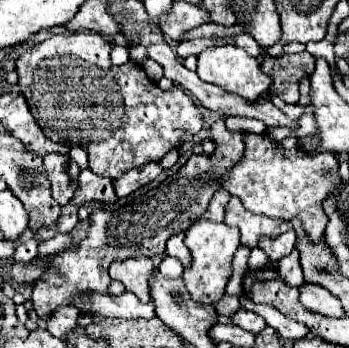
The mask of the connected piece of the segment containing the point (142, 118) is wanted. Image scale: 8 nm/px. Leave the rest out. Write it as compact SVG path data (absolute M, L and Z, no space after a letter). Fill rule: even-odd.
M63 33L39 43L17 59L19 87L25 95L33 117L49 139L65 139L65 119L77 115L77 103L85 103L89 95L109 95L109 87L121 95L121 123L105 139L89 139L85 147L89 169L99 177L119 179L123 173L145 163L159 163L171 149L179 147L183 133L197 135L203 117L193 99L181 89L159 89L147 79L137 63L129 61L121 67L111 63L111 43L99 33ZM51 129L53 135L51 135Z

